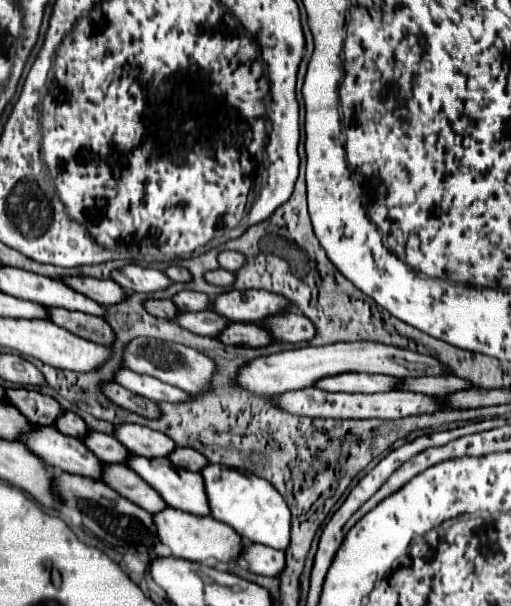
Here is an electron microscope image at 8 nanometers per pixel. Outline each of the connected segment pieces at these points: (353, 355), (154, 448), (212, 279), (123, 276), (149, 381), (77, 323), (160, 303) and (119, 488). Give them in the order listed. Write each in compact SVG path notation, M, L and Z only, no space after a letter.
M336 342L328 346L306 346L298 350L278 352L266 358L256 358L250 364L242 366L238 372L238 384L242 388L250 388L250 392L262 392L266 396L302 390L314 386L318 380L326 376L346 374L346 372L370 372L370 374L390 374L398 378L416 378L416 376L444 376L450 374L448 366L444 366L434 356L418 354L406 348L380 344L380 342Z
M140 424L118 426L114 436L122 444L126 444L126 448L130 448L132 454L144 458L168 458L176 450L176 444L170 436Z
M218 268L218 270L212 270L206 274L206 280L210 284L216 284L216 286L230 286L234 284L234 272L228 272L224 268Z
M128 264L122 270L112 272L112 280L122 284L126 292L142 292L142 294L152 294L172 286L172 280L164 272L144 268L140 264Z
M122 368L118 370L116 374L116 382L144 398L150 398L154 402L188 402L192 400L192 394L176 388L176 386L170 386L162 380L156 380L152 376L146 376L146 374L136 374L128 368Z
M50 308L50 312L54 312L54 320L52 320L54 324L64 326L66 330L78 334L80 338L88 338L102 346L112 346L116 340L114 330L104 318L90 316L84 312L70 312L64 308Z
M148 300L148 302L146 302L146 310L148 310L152 316L166 318L166 320L174 320L174 318L180 314L178 306L176 306L172 300Z
M106 464L106 468L108 468L106 484L110 484L118 494L136 502L140 508L144 508L150 514L158 514L164 508L168 508L162 496L150 484L146 484L132 468L120 466L120 464L114 464L114 466Z

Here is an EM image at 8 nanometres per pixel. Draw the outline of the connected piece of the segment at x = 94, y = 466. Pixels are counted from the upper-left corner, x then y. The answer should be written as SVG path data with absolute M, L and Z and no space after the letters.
M52 426L40 428L42 432L38 432L38 436L34 436L34 440L30 440L26 446L36 452L36 456L40 456L50 468L102 480L104 464L80 440L62 436L62 432Z

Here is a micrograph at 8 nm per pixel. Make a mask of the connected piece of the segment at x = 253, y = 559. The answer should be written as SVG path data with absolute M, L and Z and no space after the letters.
M250 544L244 548L242 560L248 562L248 568L254 574L262 574L262 576L280 576L284 566L286 566L286 558L282 552L274 550L274 548L266 548L266 546L258 546L258 544Z

